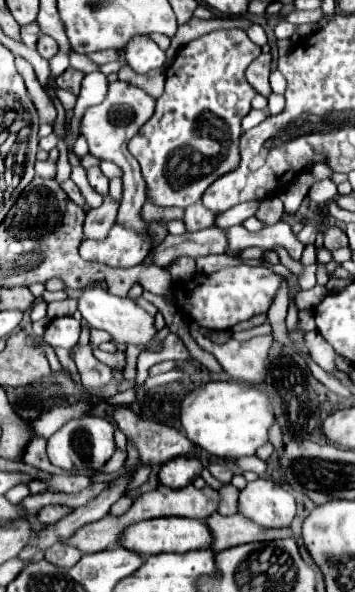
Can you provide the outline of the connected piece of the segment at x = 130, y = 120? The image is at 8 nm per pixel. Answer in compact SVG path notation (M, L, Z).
M115 80L115 82L109 82L107 98L99 106L87 108L81 118L81 124L79 124L79 134L87 138L89 152L95 158L109 160L123 170L123 198L121 198L117 220L127 222L129 226L135 226L135 230L139 230L139 228L145 230L145 222L141 220L139 212L141 212L141 206L145 204L147 196L145 196L145 182L143 182L143 176L139 170L139 162L131 156L127 144L137 134L137 130L153 116L153 110L155 110L153 96L149 96L145 90L141 90L129 82Z

